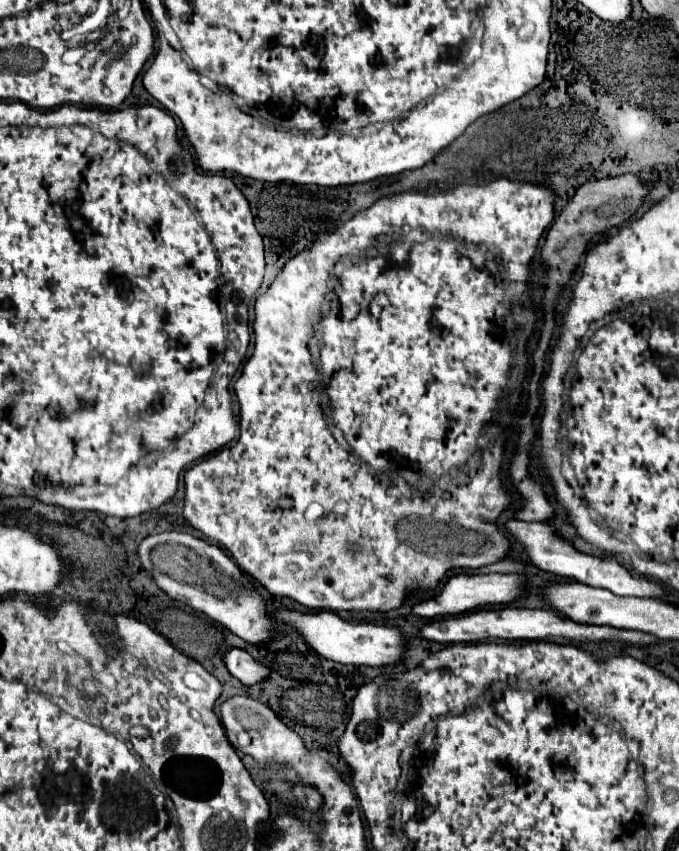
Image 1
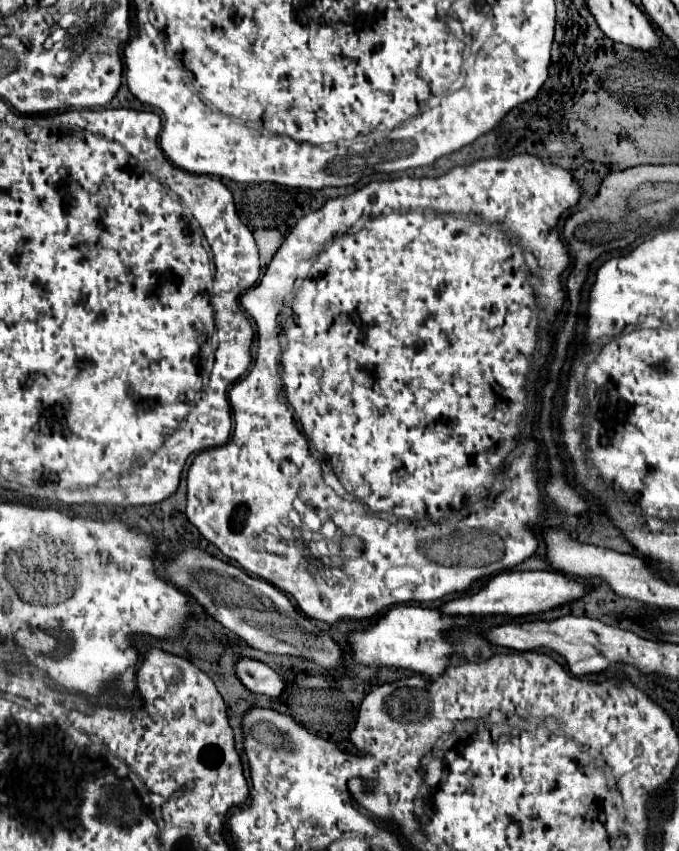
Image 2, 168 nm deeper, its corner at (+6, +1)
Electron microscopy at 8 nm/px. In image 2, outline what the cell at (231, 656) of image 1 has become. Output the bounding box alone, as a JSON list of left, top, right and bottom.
[237,659,287,697]

